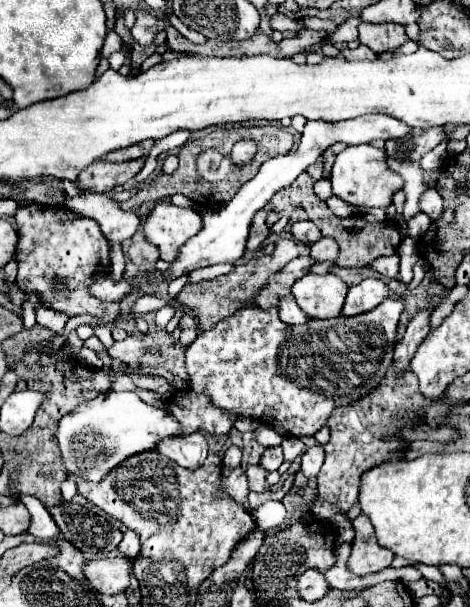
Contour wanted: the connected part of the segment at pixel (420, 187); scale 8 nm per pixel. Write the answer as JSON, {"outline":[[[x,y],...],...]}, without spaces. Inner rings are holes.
{"outline":[[[387,158],[387,164],[393,172],[397,172],[405,180],[405,206],[403,206],[403,220],[407,222],[415,214],[421,212],[421,196],[425,194],[427,188],[435,188],[439,184],[439,178],[443,174],[441,168],[437,168],[437,174],[433,174],[431,182],[425,182],[427,170],[421,168],[417,162],[395,162],[393,158]]]}

